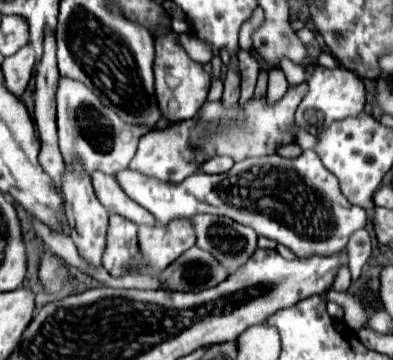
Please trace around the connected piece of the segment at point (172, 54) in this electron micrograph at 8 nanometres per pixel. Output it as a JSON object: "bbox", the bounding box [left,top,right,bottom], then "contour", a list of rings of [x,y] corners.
{"bbox":[154,33,210,121],"contour":[[[176,33],[162,35],[156,39],[156,59],[154,59],[156,97],[160,101],[160,109],[166,119],[184,121],[184,119],[192,119],[202,107],[202,103],[206,101],[210,89],[210,75],[202,69],[200,63],[192,61],[174,39]]]}

